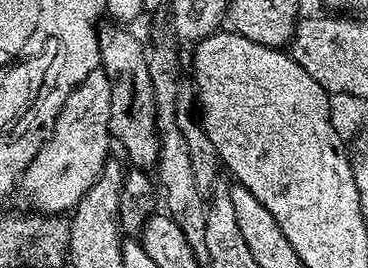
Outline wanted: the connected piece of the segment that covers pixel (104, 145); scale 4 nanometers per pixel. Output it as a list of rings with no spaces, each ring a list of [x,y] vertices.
[[[101,71],[89,73],[85,79],[80,81],[76,89],[71,91],[69,98],[63,103],[57,120],[52,126],[53,138],[42,140],[41,149],[31,159],[28,167],[19,178],[21,193],[29,200],[28,207],[38,214],[65,215],[76,209],[77,204],[87,195],[89,188],[97,182],[101,176],[104,164],[109,153],[109,137],[111,141],[111,130],[109,120],[111,119],[111,91],[113,81],[105,78],[106,74]]]

